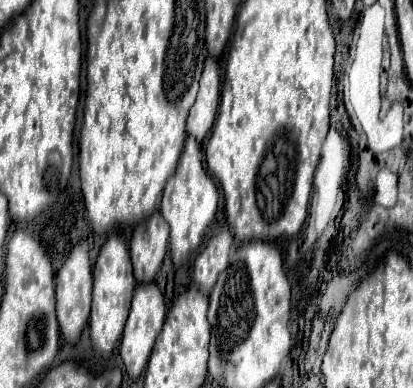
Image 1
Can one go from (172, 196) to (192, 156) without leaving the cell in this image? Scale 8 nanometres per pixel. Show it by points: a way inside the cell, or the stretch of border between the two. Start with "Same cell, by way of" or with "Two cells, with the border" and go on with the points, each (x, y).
Same cell, by way of (182, 182)

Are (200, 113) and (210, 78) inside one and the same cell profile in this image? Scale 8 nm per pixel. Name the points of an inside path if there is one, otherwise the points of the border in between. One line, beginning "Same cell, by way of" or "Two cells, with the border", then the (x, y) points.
Same cell, by way of (209, 108)

